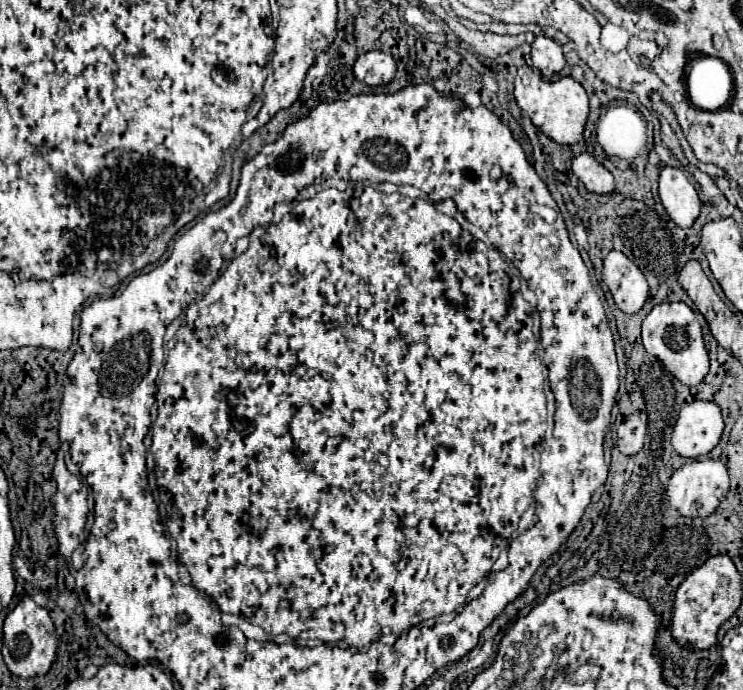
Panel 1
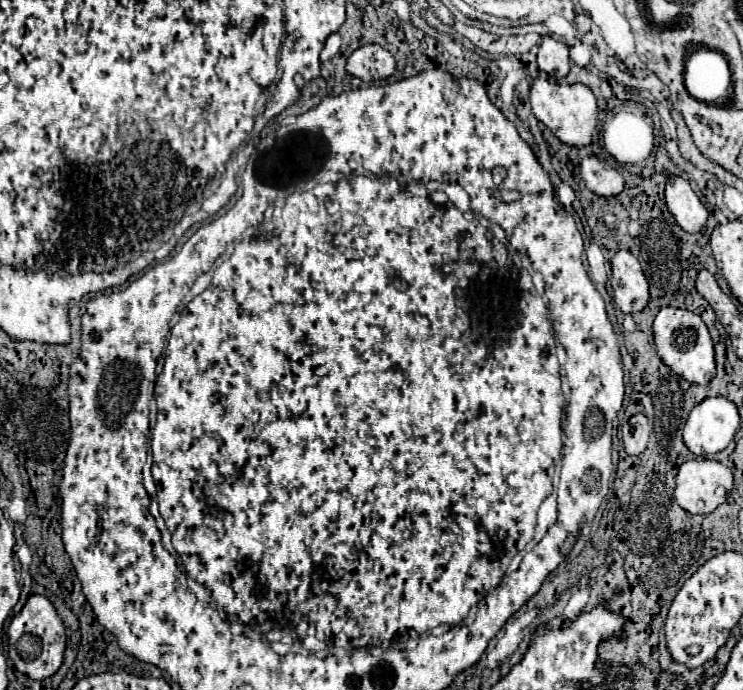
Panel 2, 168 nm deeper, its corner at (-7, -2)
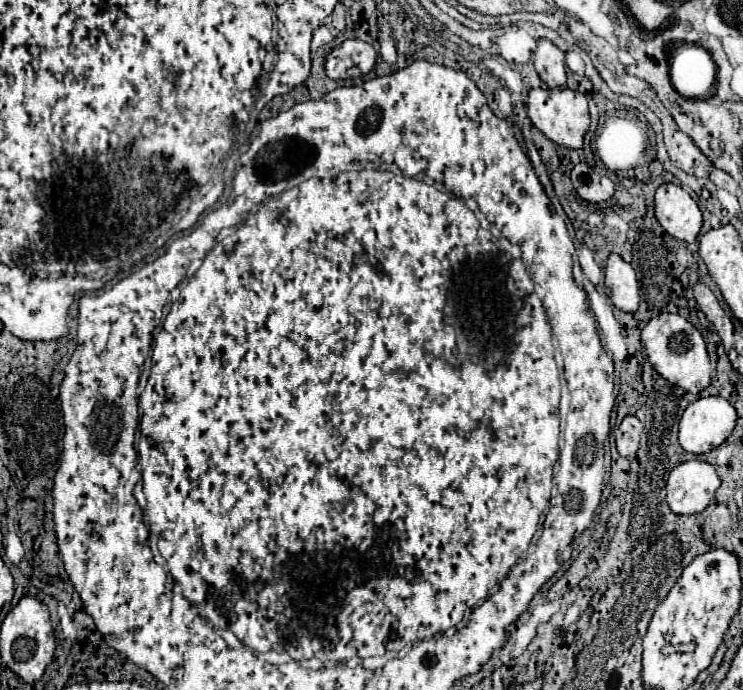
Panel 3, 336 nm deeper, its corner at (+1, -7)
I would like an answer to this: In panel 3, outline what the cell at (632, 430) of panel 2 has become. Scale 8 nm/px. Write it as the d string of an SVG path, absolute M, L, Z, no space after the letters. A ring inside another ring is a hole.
M626 416L618 428L614 428L616 448L620 456L632 456L638 450L638 442L642 436L642 422L636 416Z

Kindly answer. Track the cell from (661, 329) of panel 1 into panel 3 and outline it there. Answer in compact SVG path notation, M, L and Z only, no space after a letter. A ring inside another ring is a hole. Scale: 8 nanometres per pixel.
M660 314L652 318L642 330L642 346L646 348L648 360L654 370L668 382L684 388L690 394L700 394L708 388L712 378L712 366L708 360L706 344L702 334L680 314Z

